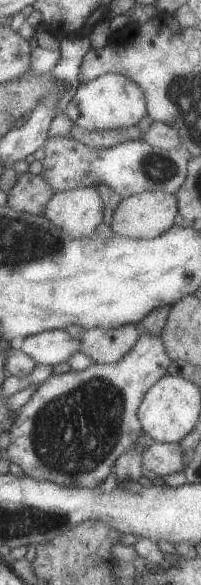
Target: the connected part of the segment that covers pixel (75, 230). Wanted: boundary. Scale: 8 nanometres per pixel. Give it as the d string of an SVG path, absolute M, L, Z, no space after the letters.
M93 186L57 193L49 201L45 215L72 237L81 238L93 236L96 228L105 220L105 209L106 204L100 190Z

